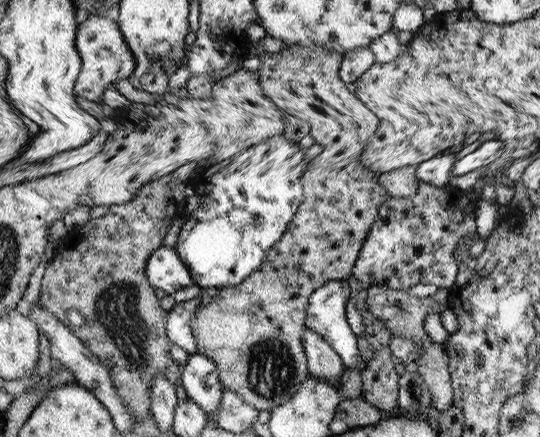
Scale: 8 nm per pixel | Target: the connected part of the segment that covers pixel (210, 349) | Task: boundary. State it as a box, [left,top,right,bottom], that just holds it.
[191,46,390,411]

